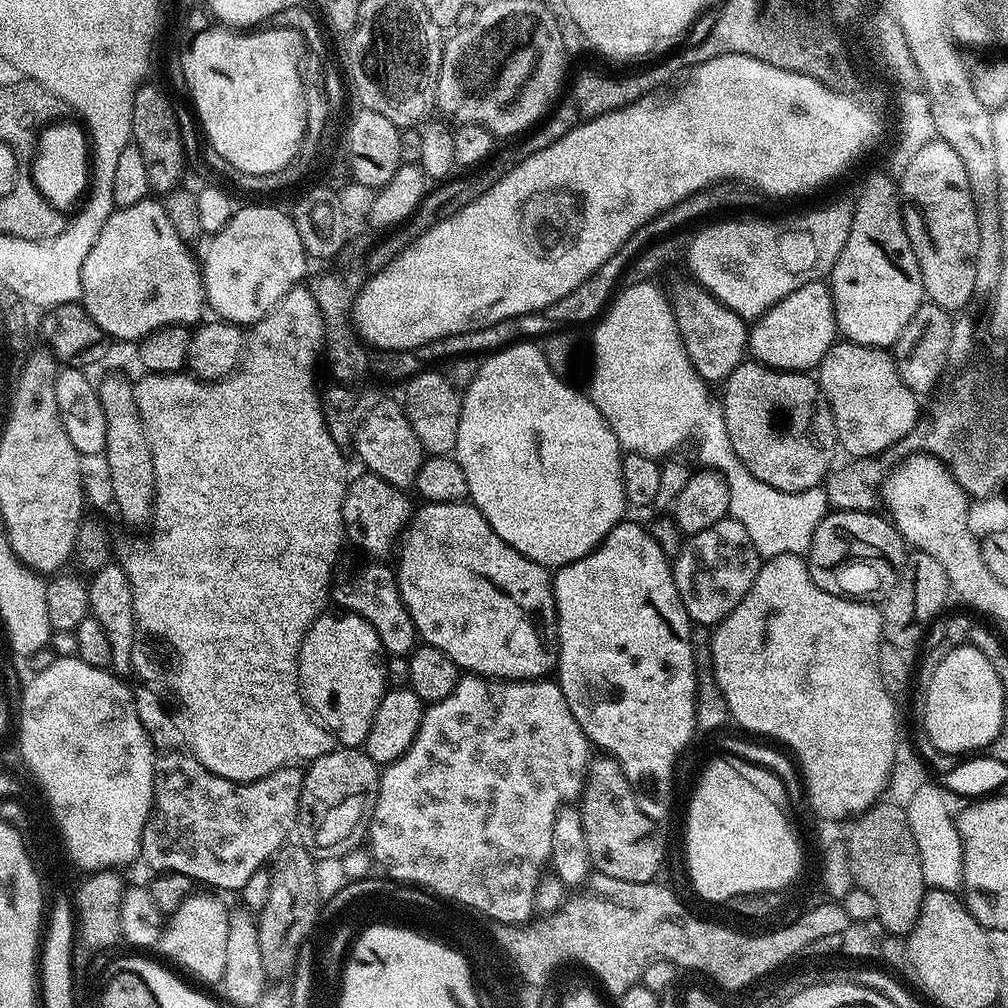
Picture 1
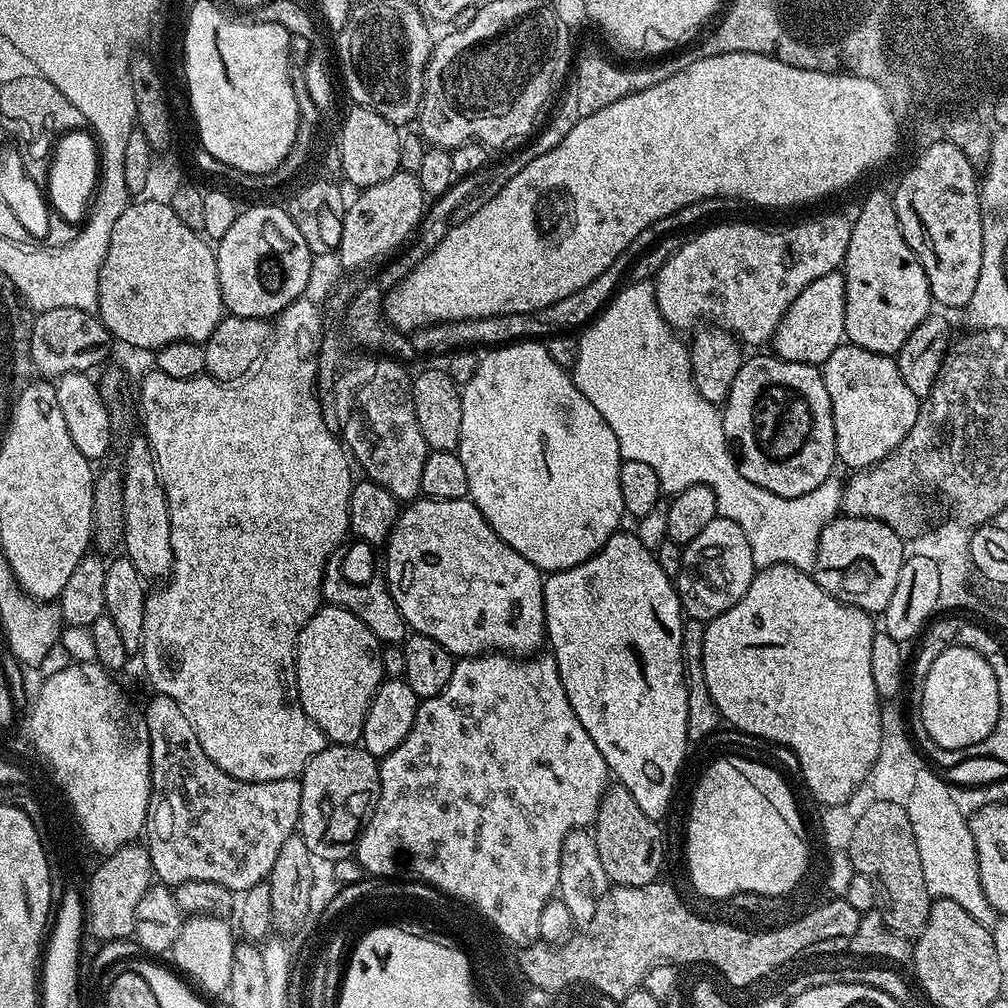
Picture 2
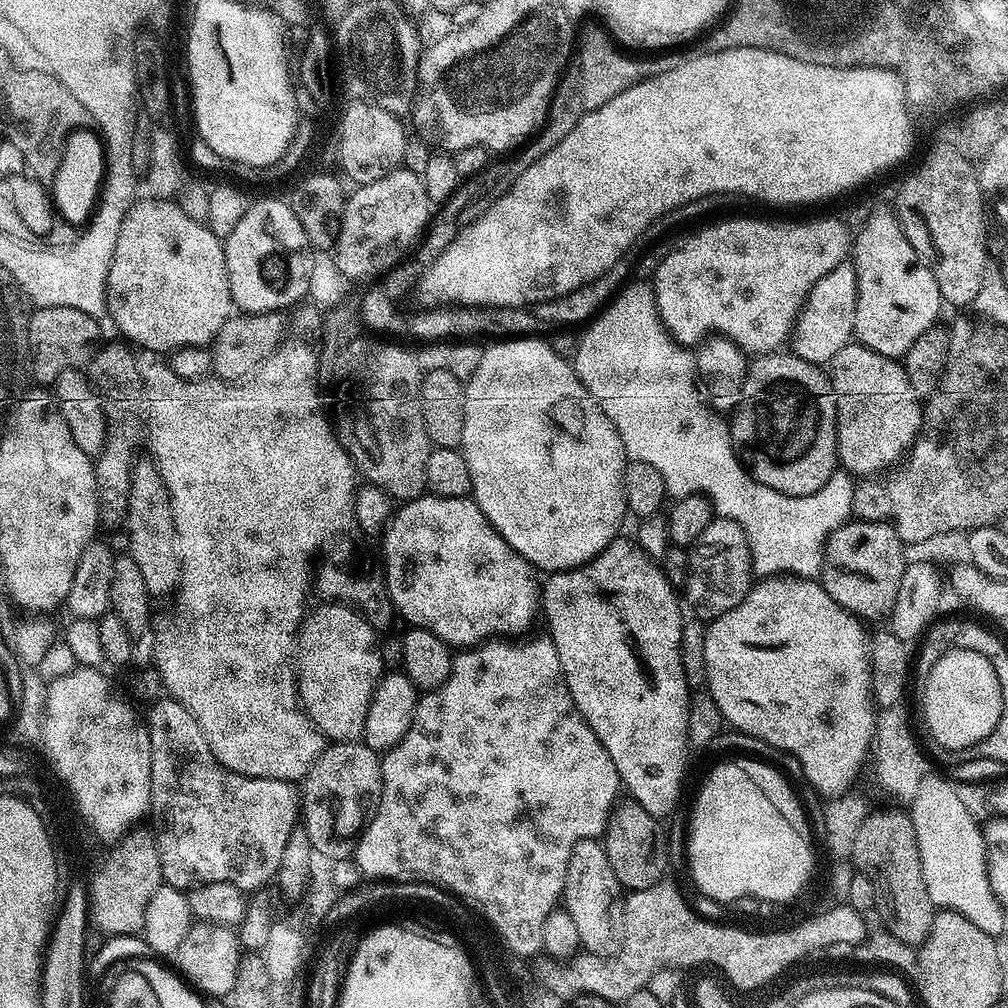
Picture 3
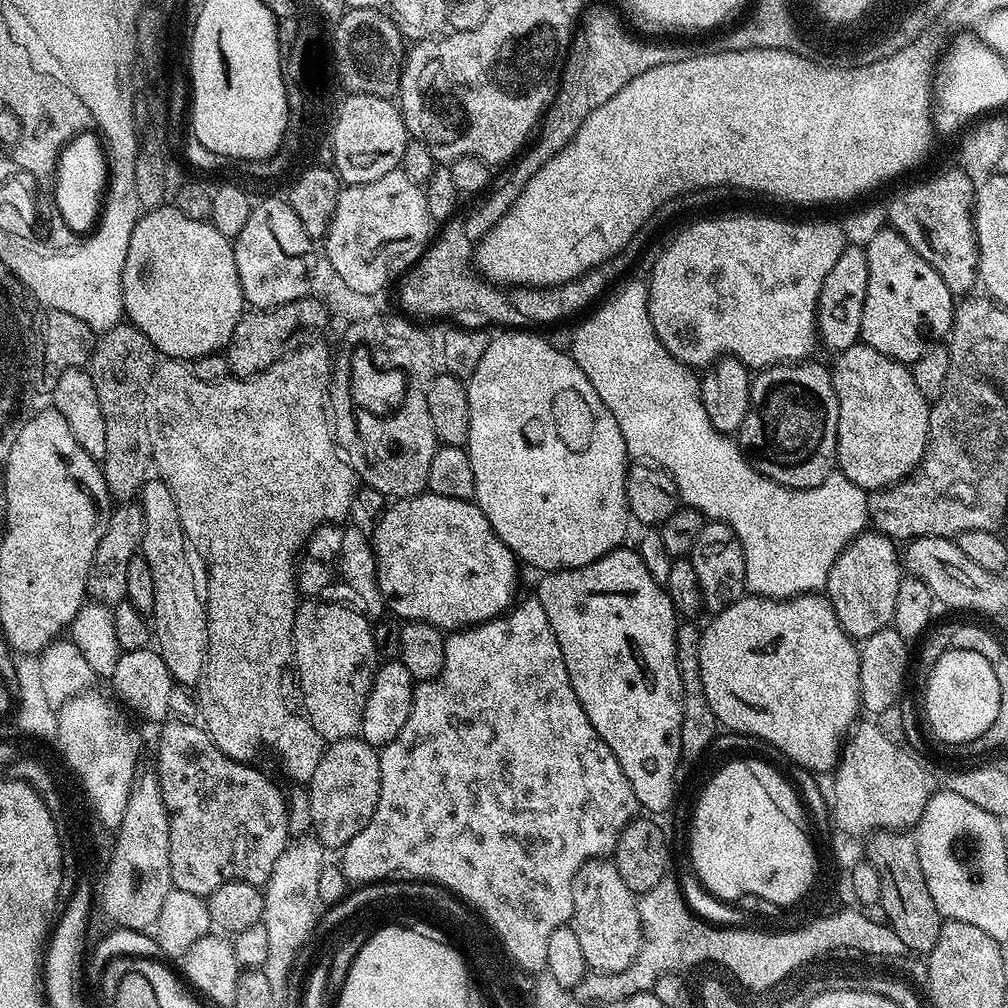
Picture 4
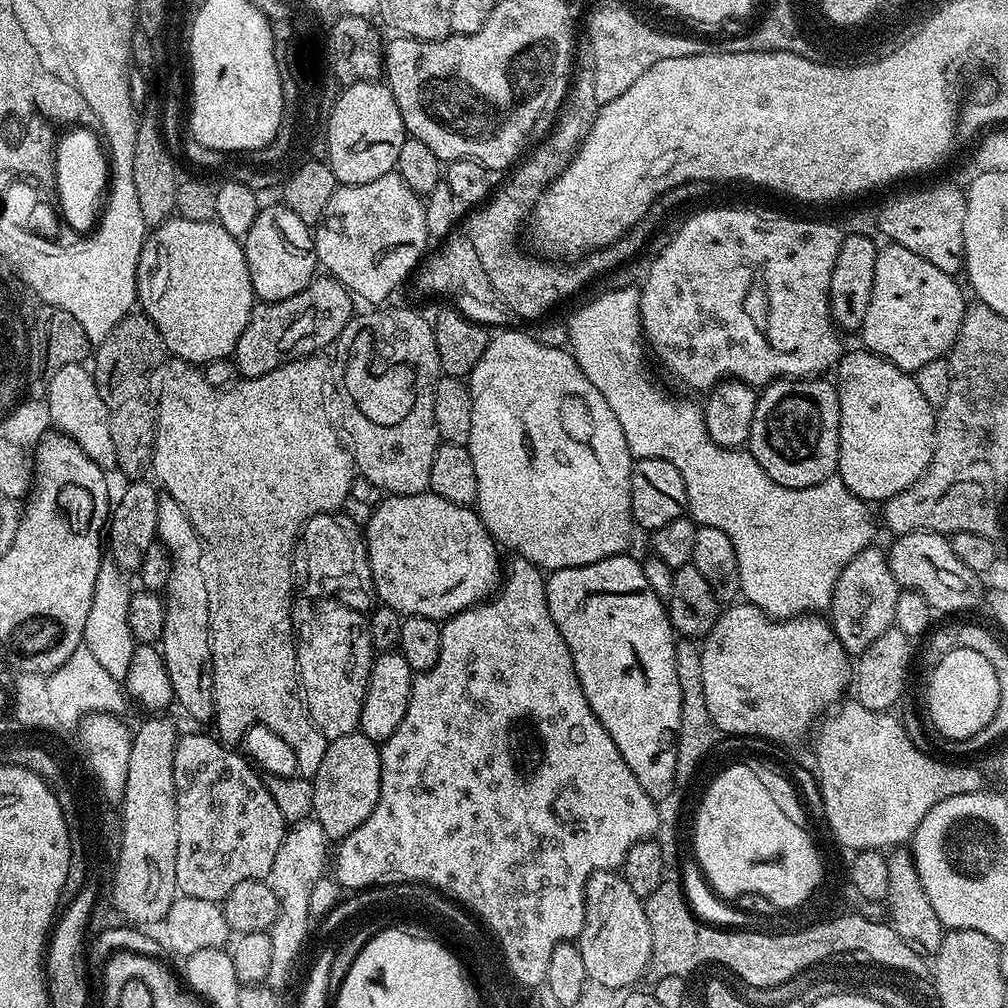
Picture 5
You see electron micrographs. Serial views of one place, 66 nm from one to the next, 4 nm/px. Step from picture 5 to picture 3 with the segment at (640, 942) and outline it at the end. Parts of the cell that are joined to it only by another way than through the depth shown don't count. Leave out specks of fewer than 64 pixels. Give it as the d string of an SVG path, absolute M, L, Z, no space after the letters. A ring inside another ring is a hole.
M599 839L580 842L572 851L570 866L566 870L562 908L574 918L574 923L578 926L580 947L585 953L604 954L600 952L606 951L611 946L612 911L615 908L617 911L621 892L620 883L610 866L603 843ZM616 895L618 895L617 900Z

